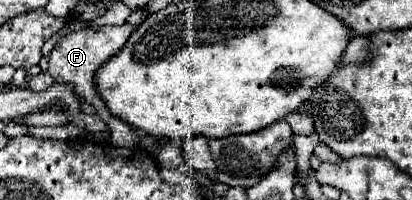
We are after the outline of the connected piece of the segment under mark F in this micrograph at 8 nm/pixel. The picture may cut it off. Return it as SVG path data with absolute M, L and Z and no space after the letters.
M121 24L121 26L101 26L101 28L83 28L83 30L75 30L63 38L57 40L57 44L53 46L51 54L49 54L49 74L53 76L55 82L69 82L75 86L77 92L83 94L83 100L93 104L97 108L99 118L109 126L111 132L111 144L117 146L137 146L137 136L133 132L133 128L125 122L121 122L117 116L109 116L109 110L103 102L103 98L97 92L97 84L95 84L95 74L97 70L109 62L127 42L127 38L131 36L135 28L131 24Z

